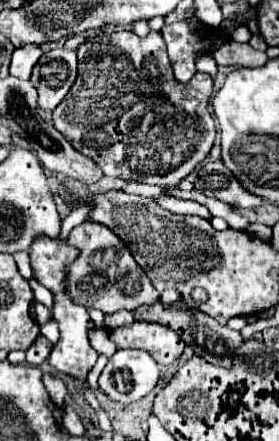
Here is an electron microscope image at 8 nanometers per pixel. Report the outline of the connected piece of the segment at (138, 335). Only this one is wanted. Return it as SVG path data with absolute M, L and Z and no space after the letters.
M135 320L129 326L109 330L117 348L139 348L153 356L159 366L173 364L183 354L183 340L169 326Z

